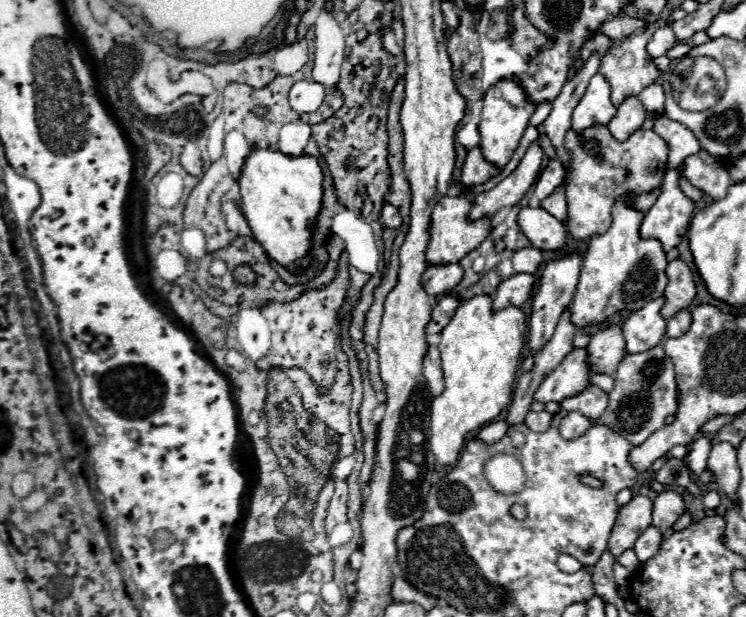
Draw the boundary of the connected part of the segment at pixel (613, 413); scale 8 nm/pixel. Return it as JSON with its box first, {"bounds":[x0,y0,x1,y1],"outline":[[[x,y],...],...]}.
{"bounds":[606,347,676,445],"outline":[[[652,347],[644,353],[624,355],[616,375],[614,375],[614,389],[610,391],[610,405],[606,409],[606,425],[614,425],[614,429],[624,435],[634,445],[642,445],[654,431],[664,427],[668,415],[676,411],[676,381],[674,381],[674,367],[672,361],[666,357],[662,347]]]}

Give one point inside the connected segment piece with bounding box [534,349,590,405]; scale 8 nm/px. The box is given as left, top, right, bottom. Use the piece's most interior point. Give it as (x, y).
(571, 376)

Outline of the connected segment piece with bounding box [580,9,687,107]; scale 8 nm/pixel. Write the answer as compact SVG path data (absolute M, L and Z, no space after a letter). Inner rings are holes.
M677 9L671 13L671 15L664 20L658 20L654 25L650 25L648 29L644 31L638 31L634 35L630 35L626 41L612 41L610 37L606 35L596 35L592 41L588 41L581 49L580 58L587 59L587 56L591 54L594 49L602 55L602 63L600 63L600 73L606 77L606 81L610 83L610 99L614 103L614 107L618 107L626 97L630 95L638 95L644 87L648 87L652 81L656 81L660 77L660 71L654 67L650 55L646 53L646 43L650 41L652 37L652 31L655 31L658 27L671 26L674 21L684 18L687 13L682 9ZM616 45L616 53L608 53L608 47Z

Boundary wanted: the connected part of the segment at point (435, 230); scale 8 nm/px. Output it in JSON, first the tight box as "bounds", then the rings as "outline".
{"bounds":[428,195,490,267],"outline":[[[464,195],[444,197],[436,203],[436,207],[432,211],[432,239],[428,243],[428,267],[458,263],[466,253],[474,251],[484,241],[484,237],[490,233],[488,219],[468,221],[470,207],[472,207],[472,203]]]}

